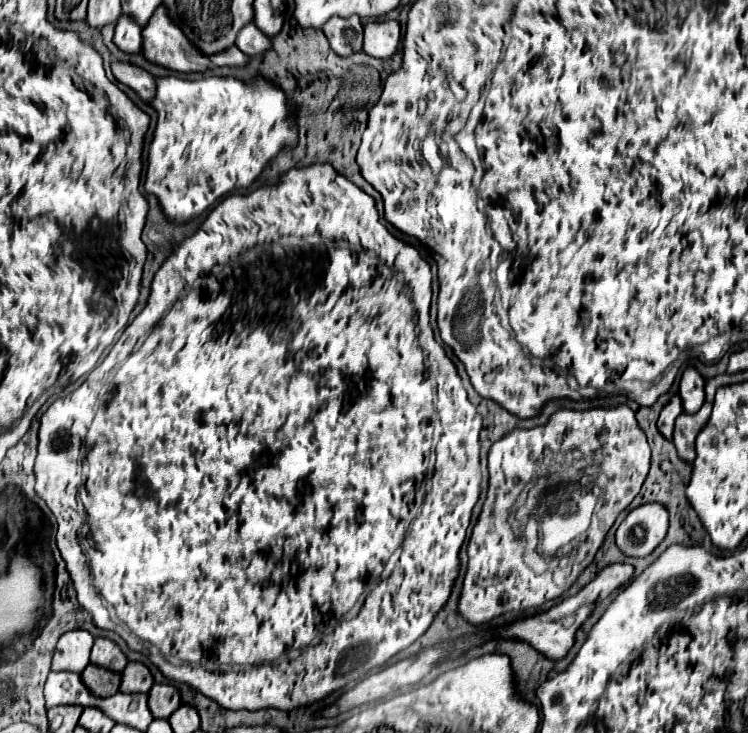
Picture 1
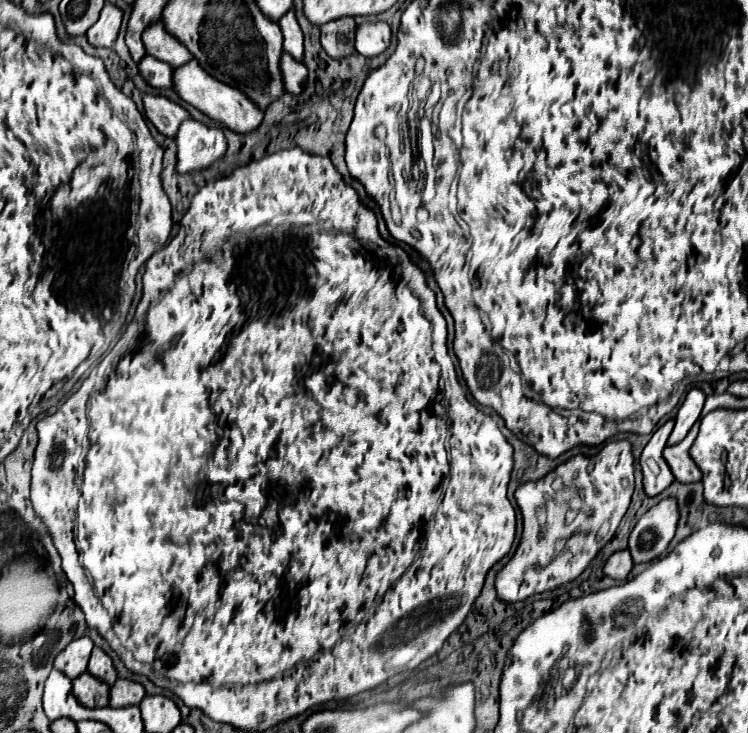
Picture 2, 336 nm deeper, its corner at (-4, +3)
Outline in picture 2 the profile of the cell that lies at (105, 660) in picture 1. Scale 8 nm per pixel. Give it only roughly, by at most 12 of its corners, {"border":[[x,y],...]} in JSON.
{"border":[[94,648],[88,672],[108,686],[118,680],[112,658]]}

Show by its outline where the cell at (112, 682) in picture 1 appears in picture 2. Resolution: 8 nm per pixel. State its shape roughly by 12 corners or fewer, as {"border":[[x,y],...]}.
{"border":[[88,672],[72,680],[80,704],[102,708],[110,686]]}

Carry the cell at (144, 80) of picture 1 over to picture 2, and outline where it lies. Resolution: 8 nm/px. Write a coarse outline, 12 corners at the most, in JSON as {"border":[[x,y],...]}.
{"border":[[142,94],[148,120],[174,138],[190,114],[164,96]]}

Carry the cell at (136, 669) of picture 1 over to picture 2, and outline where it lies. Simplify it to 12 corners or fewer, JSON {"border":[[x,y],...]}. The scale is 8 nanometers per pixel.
{"border":[[118,678],[110,688],[110,706],[140,704],[146,690],[134,680]]}

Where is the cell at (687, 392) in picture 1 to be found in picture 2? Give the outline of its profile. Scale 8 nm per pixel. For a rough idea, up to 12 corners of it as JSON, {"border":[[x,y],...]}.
{"border":[[692,388],[676,414],[668,444],[686,438],[700,418],[704,392]]}

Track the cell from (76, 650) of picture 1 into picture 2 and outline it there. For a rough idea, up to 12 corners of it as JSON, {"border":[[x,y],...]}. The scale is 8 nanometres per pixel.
{"border":[[76,638],[54,660],[68,678],[86,670],[94,644]]}

